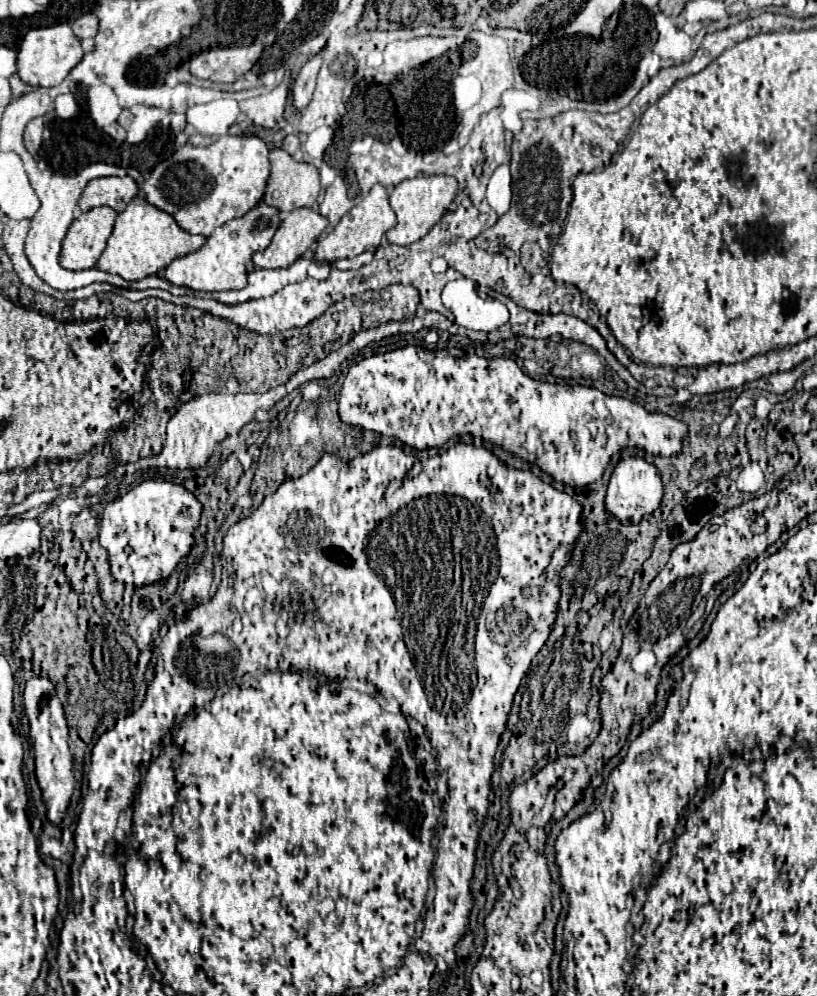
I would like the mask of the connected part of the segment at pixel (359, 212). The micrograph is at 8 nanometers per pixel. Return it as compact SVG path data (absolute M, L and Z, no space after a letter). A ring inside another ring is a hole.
M376 184L368 196L356 204L338 224L336 228L324 236L322 240L318 240L316 244L316 250L314 250L314 258L318 262L334 262L334 260L340 260L340 258L354 258L366 250L376 250L380 246L380 240L382 236L386 234L386 230L390 230L392 226L396 224L396 218L394 218L394 212L388 204L388 194L386 194L386 188Z

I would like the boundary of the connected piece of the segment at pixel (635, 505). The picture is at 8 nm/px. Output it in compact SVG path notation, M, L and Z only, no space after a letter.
M628 458L620 460L612 472L608 494L604 500L604 510L610 512L618 522L632 522L638 524L644 516L652 514L662 500L662 480L656 466L644 462L642 458Z

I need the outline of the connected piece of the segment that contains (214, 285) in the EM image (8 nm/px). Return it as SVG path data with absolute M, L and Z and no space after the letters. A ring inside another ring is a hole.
M260 202L258 206L252 208L246 216L232 220L220 228L214 230L212 236L208 236L206 244L182 258L176 258L164 272L164 280L168 280L174 286L186 286L190 290L200 290L200 292L218 292L218 290L238 290L246 286L246 264L252 260L254 252L264 250L272 234L276 232L280 224L278 210L272 206L266 206L266 202Z

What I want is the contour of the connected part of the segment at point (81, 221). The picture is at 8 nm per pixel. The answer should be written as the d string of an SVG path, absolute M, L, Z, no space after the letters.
M100 206L80 214L68 228L62 242L60 266L68 270L88 270L94 268L106 240L112 232L116 212L112 208Z

